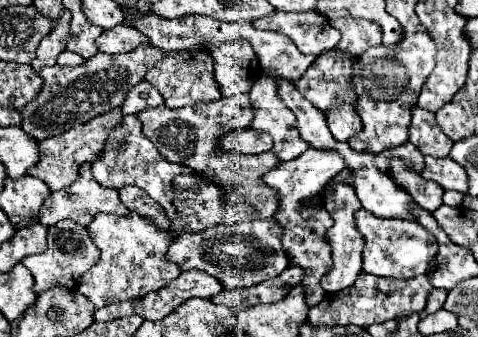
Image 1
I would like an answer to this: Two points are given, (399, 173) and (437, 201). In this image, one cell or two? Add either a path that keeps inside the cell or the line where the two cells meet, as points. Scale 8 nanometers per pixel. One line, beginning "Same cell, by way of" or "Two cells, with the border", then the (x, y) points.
Same cell, by way of (434, 201)

